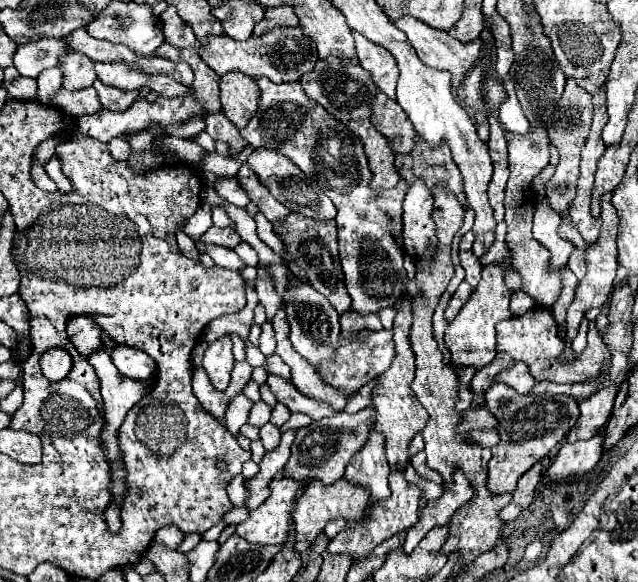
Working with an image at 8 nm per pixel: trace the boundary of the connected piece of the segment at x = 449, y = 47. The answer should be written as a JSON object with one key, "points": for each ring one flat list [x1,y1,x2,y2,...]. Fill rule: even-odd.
{"points":[[403,16,403,18,395,20,395,26,407,34,407,38,409,38,411,46,415,48,417,56,419,56,427,66,437,68,437,70,447,70,447,72,451,72,451,76,453,76,453,78,451,78,451,82,453,82,453,84,451,84,451,86,453,86,453,94,455,94,455,98,459,100,457,92,459,92,459,88,463,86,463,78,465,78,465,74,467,74,471,68,477,66,477,62,479,62,479,58,481,58,481,54,483,54,483,50,485,50,485,42,483,42,483,40,473,40,473,42,461,44,459,40,451,38,447,32,431,30,427,24,419,22,419,20,411,18,411,16]]}

